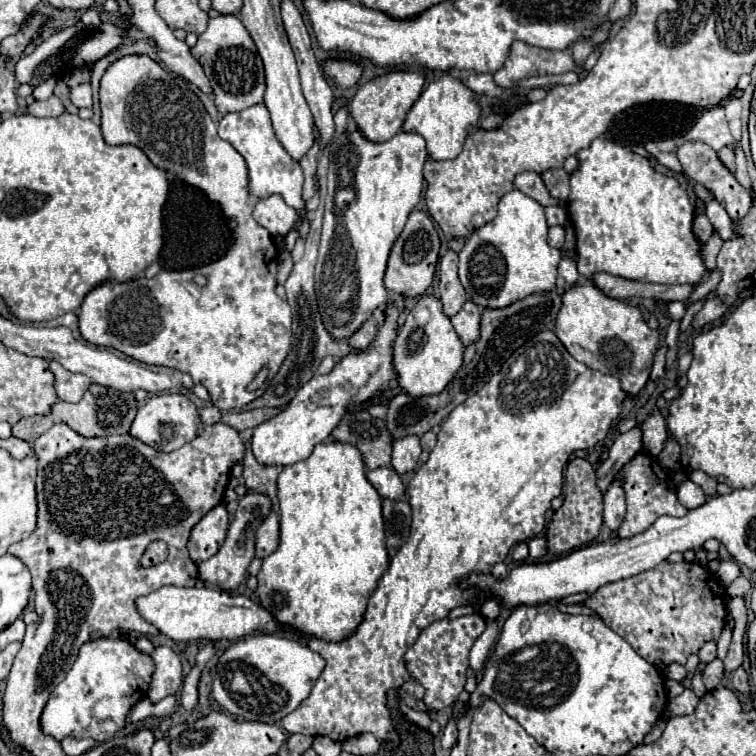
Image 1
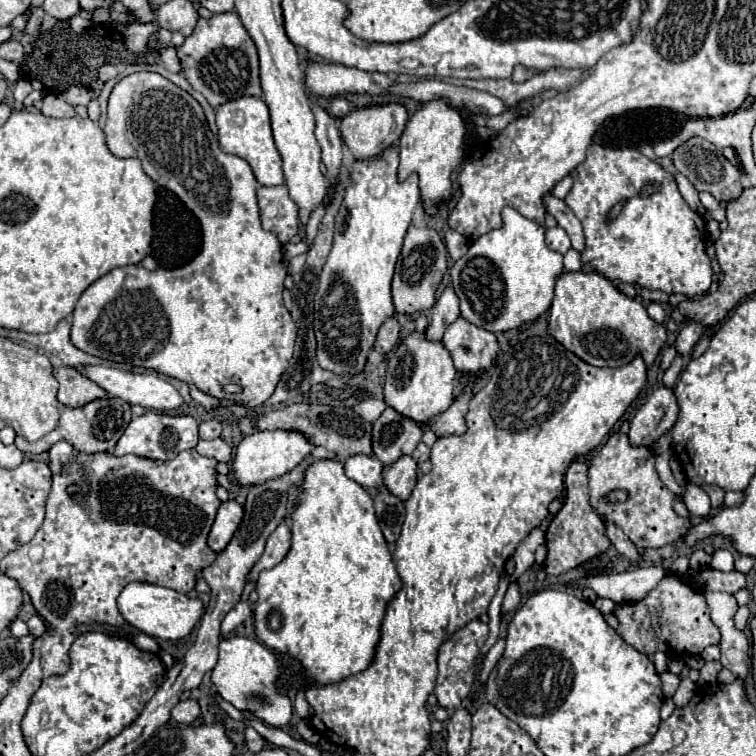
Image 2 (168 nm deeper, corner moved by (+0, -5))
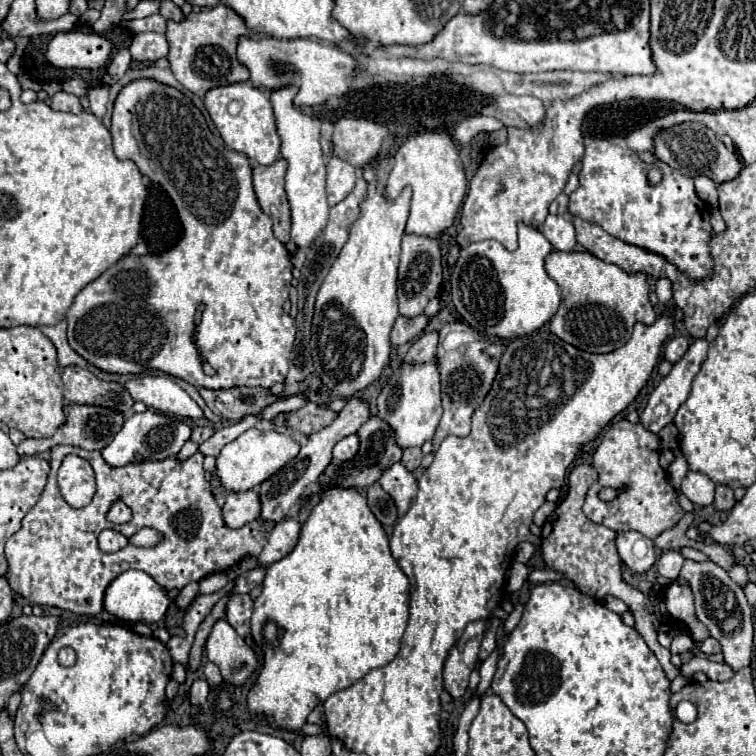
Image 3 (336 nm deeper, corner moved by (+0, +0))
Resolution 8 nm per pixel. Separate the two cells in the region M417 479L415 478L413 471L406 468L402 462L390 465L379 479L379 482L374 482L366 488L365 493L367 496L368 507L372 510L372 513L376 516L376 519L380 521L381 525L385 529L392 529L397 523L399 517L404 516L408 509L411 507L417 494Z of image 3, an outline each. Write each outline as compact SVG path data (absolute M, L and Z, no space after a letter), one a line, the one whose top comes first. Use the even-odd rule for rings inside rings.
M402 462L390 465L379 479L379 483L392 496L398 508L399 517L404 516L411 507L417 494L417 479L413 471L406 468Z
M374 482L365 490L368 507L385 529L392 529L399 519L398 508L389 493L382 489L379 482Z

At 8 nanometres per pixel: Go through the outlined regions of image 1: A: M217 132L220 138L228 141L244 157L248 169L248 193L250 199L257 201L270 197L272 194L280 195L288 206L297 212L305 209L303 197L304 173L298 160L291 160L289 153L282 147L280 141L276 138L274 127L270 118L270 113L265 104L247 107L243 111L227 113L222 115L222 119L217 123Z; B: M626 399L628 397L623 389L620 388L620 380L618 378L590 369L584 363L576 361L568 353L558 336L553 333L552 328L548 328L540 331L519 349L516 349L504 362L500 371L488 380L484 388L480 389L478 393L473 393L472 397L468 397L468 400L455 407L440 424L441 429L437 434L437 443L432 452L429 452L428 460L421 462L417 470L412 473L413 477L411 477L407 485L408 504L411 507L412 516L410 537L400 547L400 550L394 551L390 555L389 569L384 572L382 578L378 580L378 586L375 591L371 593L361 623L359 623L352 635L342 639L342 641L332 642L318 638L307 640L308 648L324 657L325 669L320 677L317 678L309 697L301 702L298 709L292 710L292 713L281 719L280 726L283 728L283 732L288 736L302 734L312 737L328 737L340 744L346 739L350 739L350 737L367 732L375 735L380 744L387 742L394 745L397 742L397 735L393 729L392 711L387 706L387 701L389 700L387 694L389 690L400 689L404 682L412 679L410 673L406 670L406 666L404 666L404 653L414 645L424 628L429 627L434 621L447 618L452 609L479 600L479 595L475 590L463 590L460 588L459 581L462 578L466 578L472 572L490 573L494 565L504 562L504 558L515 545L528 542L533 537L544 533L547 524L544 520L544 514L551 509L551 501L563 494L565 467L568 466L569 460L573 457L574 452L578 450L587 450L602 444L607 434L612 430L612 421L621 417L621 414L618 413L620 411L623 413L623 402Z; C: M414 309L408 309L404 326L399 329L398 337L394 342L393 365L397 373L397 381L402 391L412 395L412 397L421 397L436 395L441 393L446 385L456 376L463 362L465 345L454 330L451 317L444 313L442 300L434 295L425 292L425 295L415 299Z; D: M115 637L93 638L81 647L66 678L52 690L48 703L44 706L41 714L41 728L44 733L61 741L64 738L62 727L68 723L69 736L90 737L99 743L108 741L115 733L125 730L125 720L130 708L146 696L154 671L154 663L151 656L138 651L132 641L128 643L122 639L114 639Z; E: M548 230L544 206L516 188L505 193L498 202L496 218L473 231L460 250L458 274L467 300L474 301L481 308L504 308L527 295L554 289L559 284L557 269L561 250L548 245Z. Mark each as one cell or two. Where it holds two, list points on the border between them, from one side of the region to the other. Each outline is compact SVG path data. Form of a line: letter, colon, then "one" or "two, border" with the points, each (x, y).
A: one
B: one
C: one
D: one
E: one

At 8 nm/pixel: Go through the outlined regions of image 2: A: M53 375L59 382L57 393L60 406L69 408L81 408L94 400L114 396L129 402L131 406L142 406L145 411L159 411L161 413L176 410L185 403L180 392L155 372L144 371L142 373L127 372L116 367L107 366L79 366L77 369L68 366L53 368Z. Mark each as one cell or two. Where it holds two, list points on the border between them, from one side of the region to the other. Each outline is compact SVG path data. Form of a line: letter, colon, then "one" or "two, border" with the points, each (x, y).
A: two, border (76, 369), (101, 386), (110, 395)

